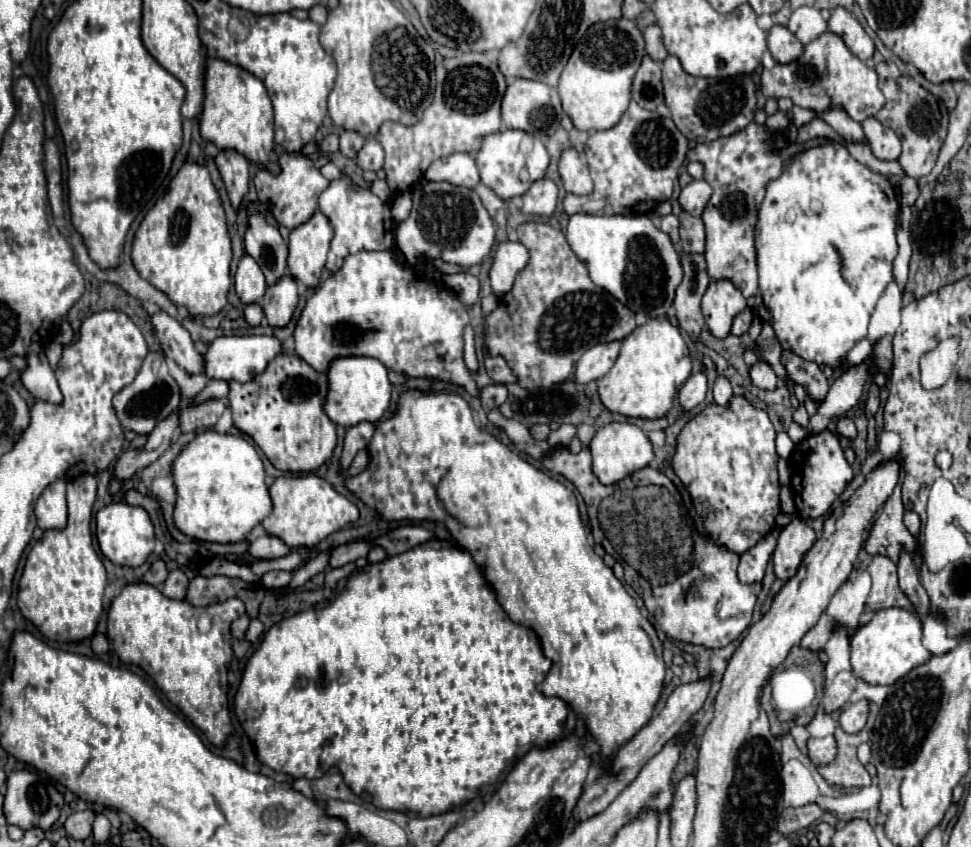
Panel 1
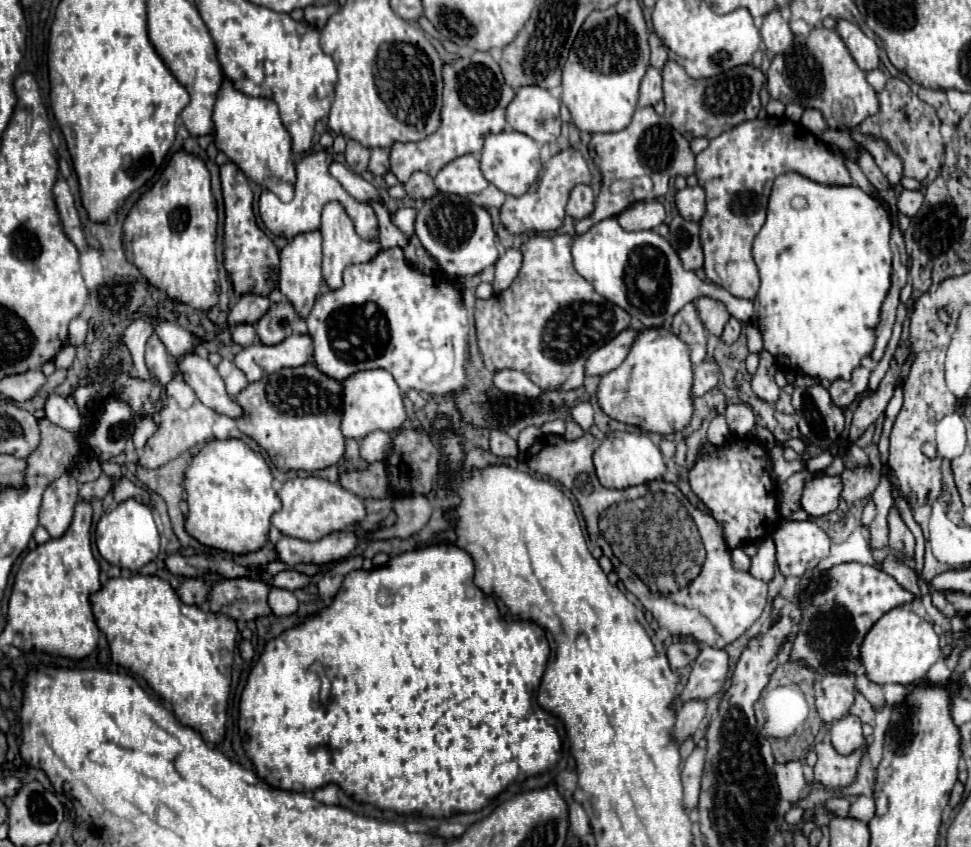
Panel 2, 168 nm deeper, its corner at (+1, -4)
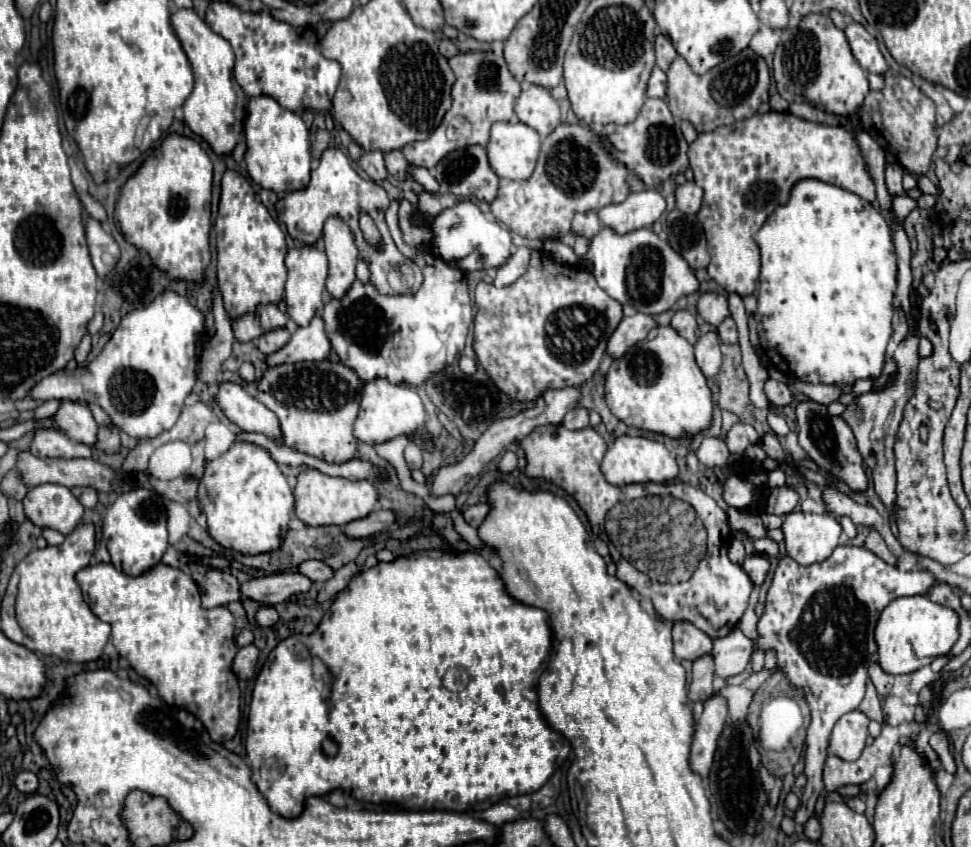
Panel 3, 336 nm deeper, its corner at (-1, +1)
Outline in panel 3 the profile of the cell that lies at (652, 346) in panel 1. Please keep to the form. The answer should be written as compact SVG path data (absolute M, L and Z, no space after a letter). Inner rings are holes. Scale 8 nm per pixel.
M654 327L648 333L648 337L642 343L628 349L628 353L620 361L612 361L612 367L606 375L606 403L620 421L674 439L704 431L712 419L710 387L700 367L696 365L694 347L686 339L682 339L672 327Z

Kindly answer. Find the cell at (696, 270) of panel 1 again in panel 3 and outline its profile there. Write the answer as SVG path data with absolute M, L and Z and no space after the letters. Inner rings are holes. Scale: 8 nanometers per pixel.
M680 309L676 311L676 315L672 317L672 323L670 323L684 339L688 339L692 345L698 341L698 325L696 325L696 317L686 311L686 309Z

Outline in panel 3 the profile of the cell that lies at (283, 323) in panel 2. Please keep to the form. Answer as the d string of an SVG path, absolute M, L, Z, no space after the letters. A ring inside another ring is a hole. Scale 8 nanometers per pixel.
M278 327L278 329L266 331L264 335L258 337L258 349L260 349L264 355L268 355L268 353L278 351L282 345L286 345L288 339L290 339L288 327Z

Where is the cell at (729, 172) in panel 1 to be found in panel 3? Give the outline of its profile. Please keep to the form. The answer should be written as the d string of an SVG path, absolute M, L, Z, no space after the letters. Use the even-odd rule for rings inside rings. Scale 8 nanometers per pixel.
M768 111L764 115L756 113L750 119L742 119L738 123L718 127L710 133L700 133L698 139L690 145L688 159L694 171L694 181L704 189L704 199L702 199L702 209L698 211L698 219L704 227L708 239L708 251L712 257L708 265L708 275L720 287L724 287L726 293L738 293L742 299L756 291L756 283L760 275L760 251L752 235L762 227L766 217L778 205L788 201L790 189L796 181L812 177L842 187L846 191L852 191L866 201L876 199L874 183L864 167L856 139L848 129L804 121L788 111L786 113Z

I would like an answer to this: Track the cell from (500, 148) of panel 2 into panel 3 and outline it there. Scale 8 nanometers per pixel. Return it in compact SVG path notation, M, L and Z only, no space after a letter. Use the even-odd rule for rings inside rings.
M494 123L486 151L490 167L500 179L526 181L538 161L540 135L524 123Z

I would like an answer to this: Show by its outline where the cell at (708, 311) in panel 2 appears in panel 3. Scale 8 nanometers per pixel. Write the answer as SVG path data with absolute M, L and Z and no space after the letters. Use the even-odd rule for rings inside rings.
M704 293L704 295L700 295L698 315L706 323L718 327L718 323L722 323L722 319L726 319L730 315L728 299L724 295L720 295L720 293Z

